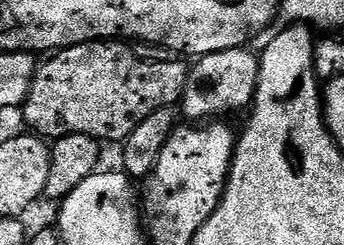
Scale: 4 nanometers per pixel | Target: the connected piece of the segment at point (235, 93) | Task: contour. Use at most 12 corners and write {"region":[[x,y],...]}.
{"region":[[248,46],[199,57],[188,69],[185,121],[245,111],[259,55]]}

